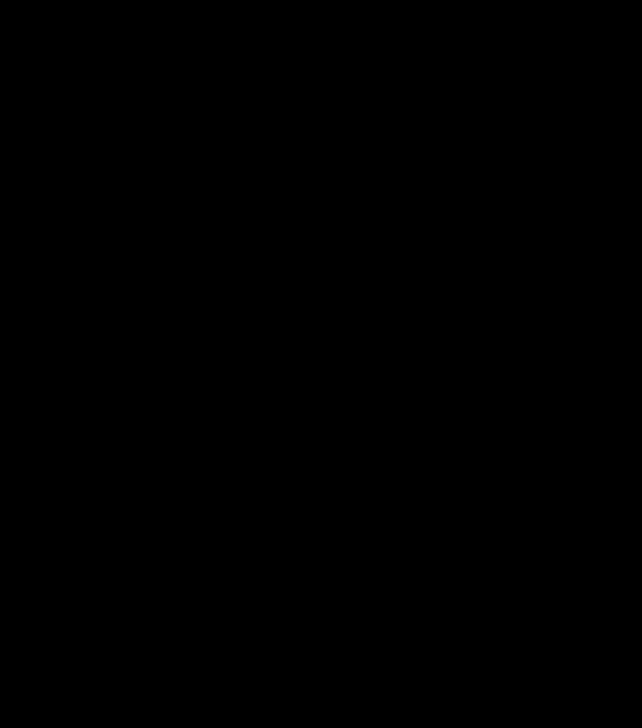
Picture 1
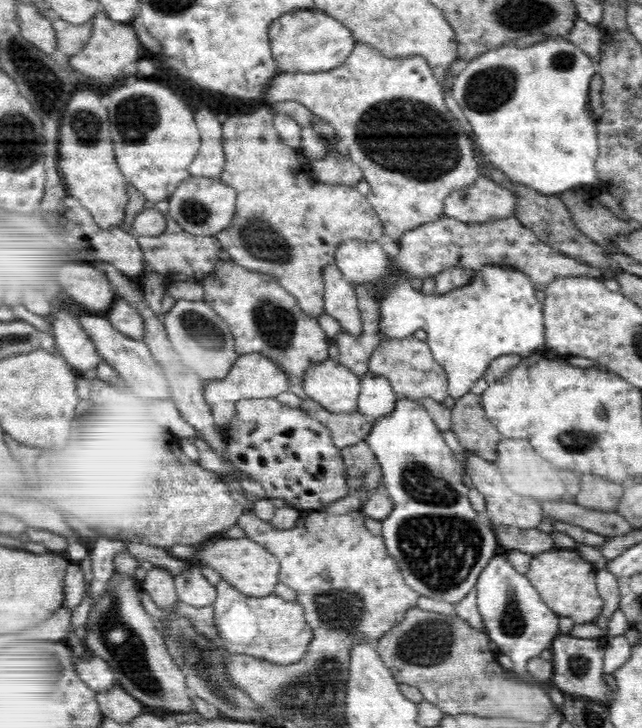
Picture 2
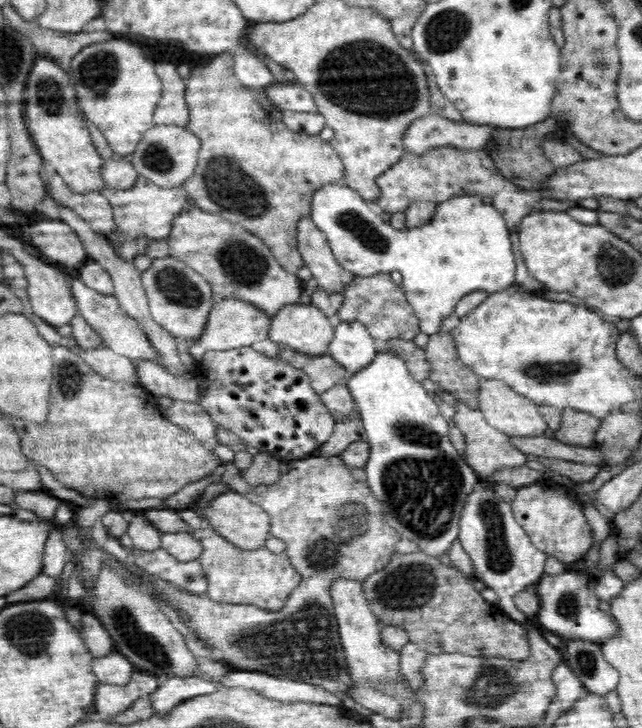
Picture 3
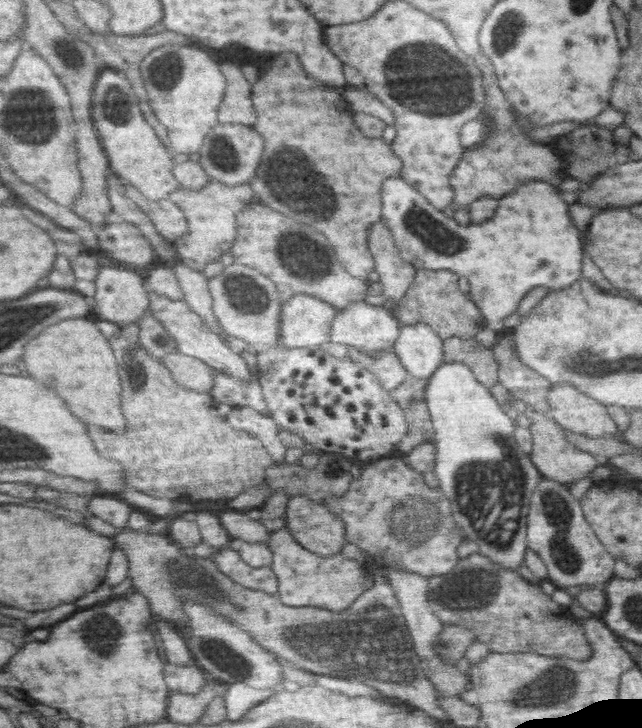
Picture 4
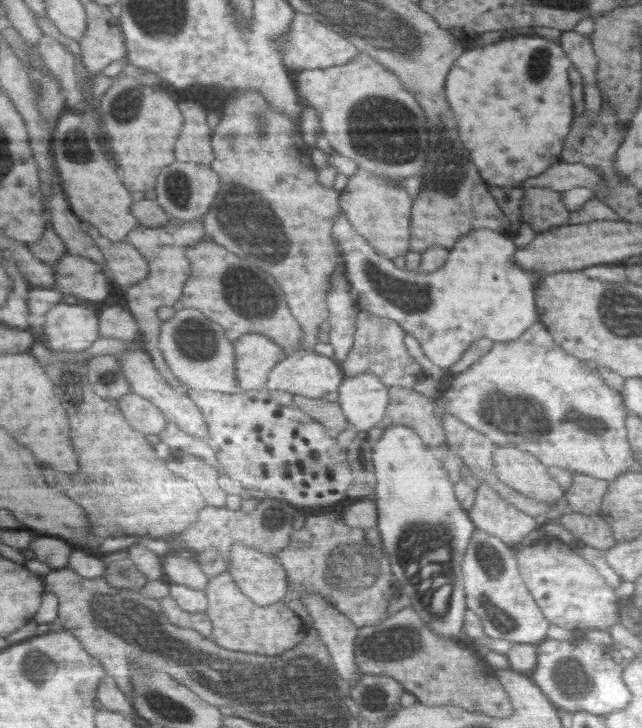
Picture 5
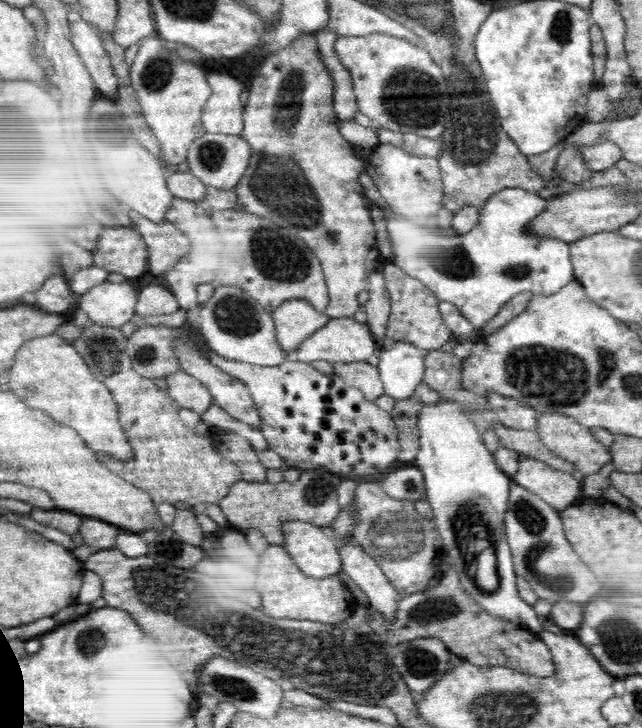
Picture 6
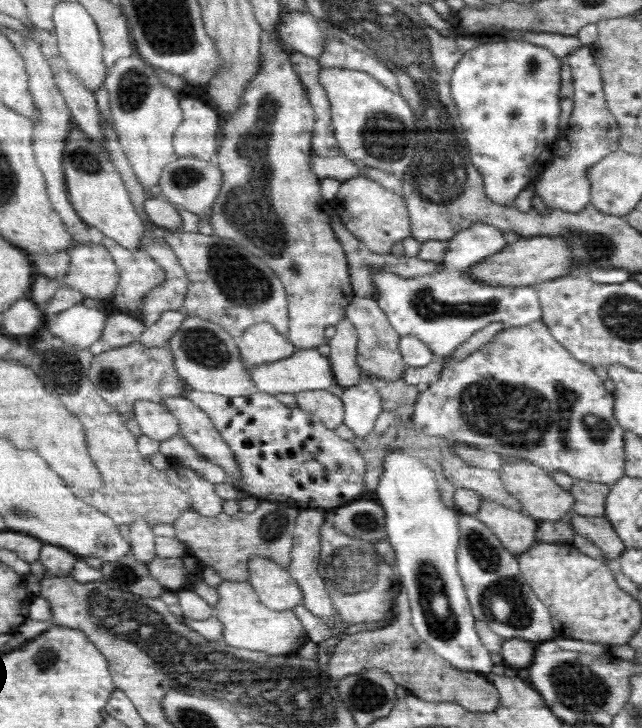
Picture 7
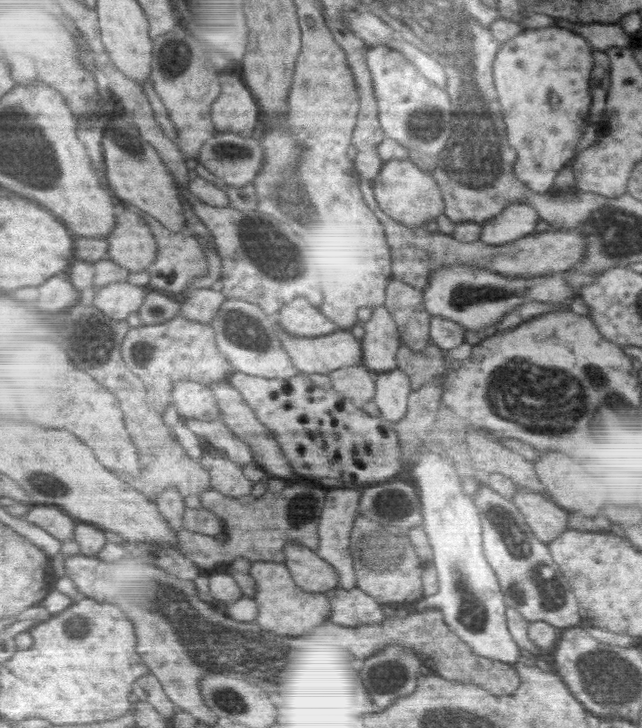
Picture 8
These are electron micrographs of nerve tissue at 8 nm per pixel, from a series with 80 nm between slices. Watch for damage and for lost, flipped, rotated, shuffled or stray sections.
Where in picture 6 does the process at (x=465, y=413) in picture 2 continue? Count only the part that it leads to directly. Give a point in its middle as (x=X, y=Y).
(x=511, y=413)

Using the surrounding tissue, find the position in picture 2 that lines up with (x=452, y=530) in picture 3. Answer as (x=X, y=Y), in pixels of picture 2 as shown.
(x=467, y=591)

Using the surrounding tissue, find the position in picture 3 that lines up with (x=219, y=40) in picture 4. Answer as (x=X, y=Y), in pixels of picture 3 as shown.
(x=156, y=38)

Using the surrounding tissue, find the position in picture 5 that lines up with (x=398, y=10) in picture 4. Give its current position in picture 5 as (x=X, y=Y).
(x=359, y=59)

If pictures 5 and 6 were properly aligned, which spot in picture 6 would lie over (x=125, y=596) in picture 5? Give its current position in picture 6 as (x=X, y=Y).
(x=171, y=571)

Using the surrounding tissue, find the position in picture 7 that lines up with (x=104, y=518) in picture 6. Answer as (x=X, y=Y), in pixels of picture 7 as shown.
(x=60, y=540)

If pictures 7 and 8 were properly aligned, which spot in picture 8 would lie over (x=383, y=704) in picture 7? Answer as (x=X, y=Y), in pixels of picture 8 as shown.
(x=408, y=686)

